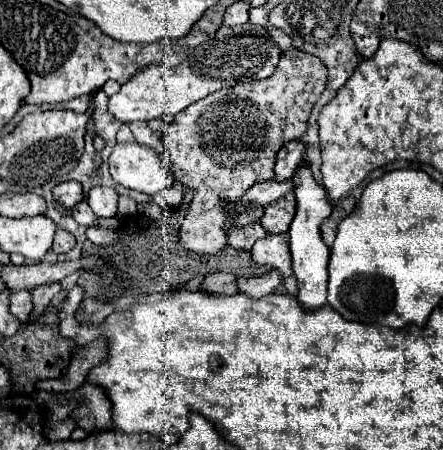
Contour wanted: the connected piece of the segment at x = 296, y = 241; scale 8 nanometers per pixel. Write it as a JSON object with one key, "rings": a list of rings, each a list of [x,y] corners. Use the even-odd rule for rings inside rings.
{"rings":[[[309,164],[301,166],[297,176],[293,178],[295,182],[295,196],[297,196],[297,214],[295,220],[291,222],[289,230],[289,246],[291,246],[291,256],[293,256],[293,274],[297,278],[297,302],[307,310],[317,310],[327,304],[327,264],[329,264],[329,248],[323,244],[321,238],[321,222],[331,214],[331,204],[327,202],[327,194],[323,186],[319,186],[309,170]]]}

